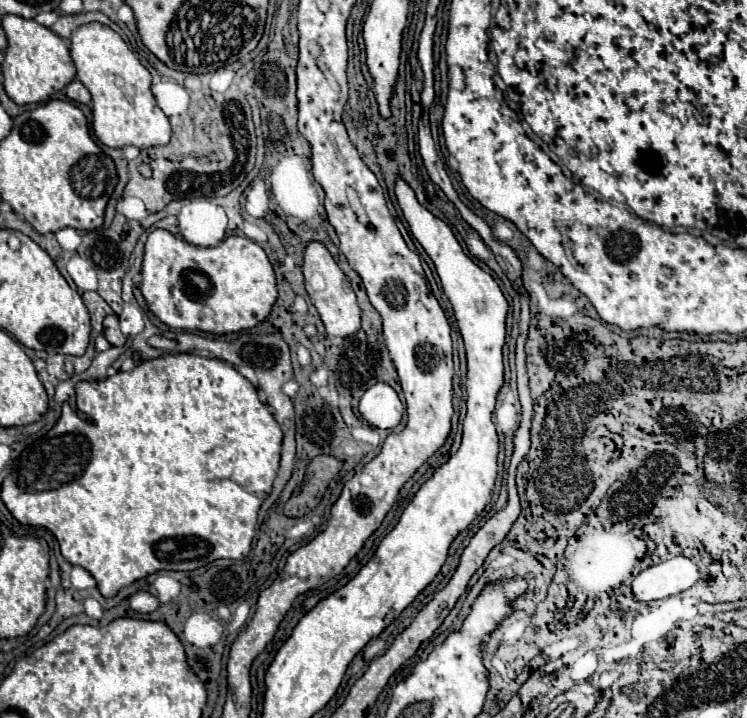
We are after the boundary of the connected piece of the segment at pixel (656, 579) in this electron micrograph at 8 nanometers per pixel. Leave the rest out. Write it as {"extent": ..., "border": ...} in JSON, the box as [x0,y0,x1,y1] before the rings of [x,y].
{"extent":[632,556,698,602],"border":[[[676,556],[642,570],[632,582],[632,594],[638,602],[650,602],[686,590],[698,578],[698,568],[688,558]]]}

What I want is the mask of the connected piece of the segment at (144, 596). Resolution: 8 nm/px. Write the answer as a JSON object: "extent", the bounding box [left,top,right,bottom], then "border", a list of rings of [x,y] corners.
{"extent":[130,590,160,612],"border":[[[138,590],[132,598],[130,598],[130,606],[136,612],[154,612],[160,606],[160,600],[150,594],[148,590]]]}

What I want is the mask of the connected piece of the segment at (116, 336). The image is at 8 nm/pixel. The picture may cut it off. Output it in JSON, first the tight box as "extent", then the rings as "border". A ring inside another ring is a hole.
{"extent":[104,316,126,346],"border":[[[106,316],[104,318],[104,336],[112,346],[124,346],[126,336],[120,332],[120,324],[118,324],[118,316]]]}

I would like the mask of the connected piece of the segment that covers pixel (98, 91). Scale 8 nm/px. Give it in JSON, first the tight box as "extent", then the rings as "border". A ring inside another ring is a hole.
{"extent":[70,22,170,150],"border":[[[92,22],[76,28],[70,38],[70,56],[76,64],[76,80],[80,80],[88,92],[92,94],[92,130],[98,136],[98,140],[110,148],[124,148],[124,146],[136,146],[140,150],[150,146],[168,144],[170,140],[170,122],[168,116],[160,110],[154,94],[150,92],[150,72],[140,64],[138,56],[126,46],[126,42],[108,26]]]}

